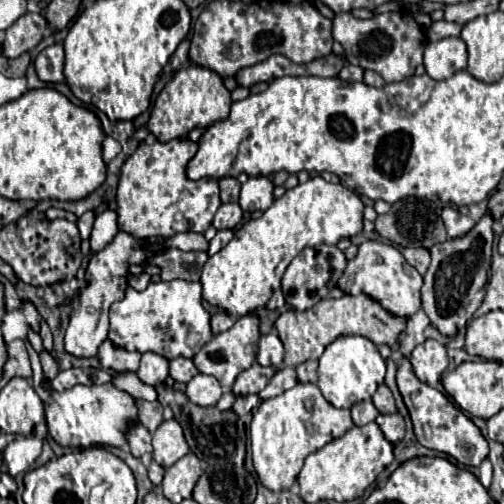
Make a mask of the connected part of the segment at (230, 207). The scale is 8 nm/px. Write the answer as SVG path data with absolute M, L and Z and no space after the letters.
M223 203L213 219L215 229L235 229L243 219L243 211L237 203Z

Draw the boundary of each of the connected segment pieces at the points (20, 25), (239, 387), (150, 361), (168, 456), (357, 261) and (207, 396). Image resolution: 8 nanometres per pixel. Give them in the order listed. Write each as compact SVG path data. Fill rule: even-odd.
M27 13L19 17L7 31L1 43L1 51L7 59L17 59L19 55L31 51L47 29L47 21L41 13Z
M253 363L253 367L241 371L241 375L237 375L231 391L235 397L241 397L241 395L249 395L249 393L259 393L267 381L273 377L275 369L273 367L261 367L257 363Z
M145 353L141 357L141 367L137 369L137 377L151 385L151 387L157 387L161 385L169 375L169 361L161 355L155 355L155 353Z
M175 419L163 421L159 429L153 433L153 459L167 469L187 453L189 445L183 437L181 425Z
M377 241L361 243L357 257L347 261L345 271L337 281L337 287L345 295L361 295L361 293L369 295L385 311L403 319L409 319L421 309L421 285L423 285L423 277L403 259L401 251L395 249L393 245L377 243Z
M199 373L187 383L185 395L189 397L191 403L195 403L199 407L209 407L209 405L215 405L219 401L223 391L221 391L221 385L217 383L215 377Z

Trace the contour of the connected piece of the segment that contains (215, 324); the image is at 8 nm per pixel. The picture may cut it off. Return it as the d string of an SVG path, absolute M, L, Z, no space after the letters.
M215 313L211 317L211 331L213 331L213 335L219 335L221 331L227 331L229 327L233 327L233 323L235 323L235 319L231 315L227 315L227 313Z

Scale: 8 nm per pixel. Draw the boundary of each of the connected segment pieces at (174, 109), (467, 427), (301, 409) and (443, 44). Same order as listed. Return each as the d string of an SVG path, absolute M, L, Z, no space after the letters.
M191 65L187 69L179 69L173 79L163 87L163 91L157 95L151 117L149 117L149 131L157 137L157 141L165 143L171 139L181 139L193 129L205 129L213 125L215 121L227 119L231 107L229 91L223 87L221 77L205 67Z
M409 357L401 359L401 365L397 369L397 385L399 385L399 393L405 401L405 405L409 409L417 441L423 447L447 453L447 455L455 457L459 463L471 465L471 467L477 467L487 457L489 447L487 447L487 441L481 435L479 427L467 415L463 415L441 391L435 391L433 387L421 383L413 375L413 367L409 363Z
M297 383L293 389L261 401L251 421L253 465L261 483L271 491L291 489L307 455L353 427L349 409L335 409L313 383Z
M445 37L427 43L423 65L427 75L441 81L449 79L453 73L467 69L467 47L461 37Z

